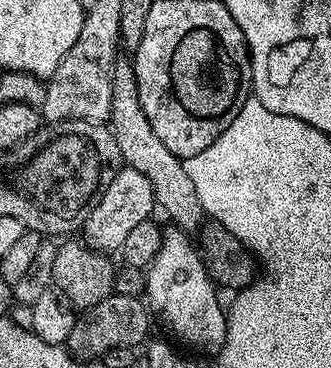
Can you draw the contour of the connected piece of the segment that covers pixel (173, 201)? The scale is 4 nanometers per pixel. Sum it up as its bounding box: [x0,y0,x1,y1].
[108,58,206,234]

